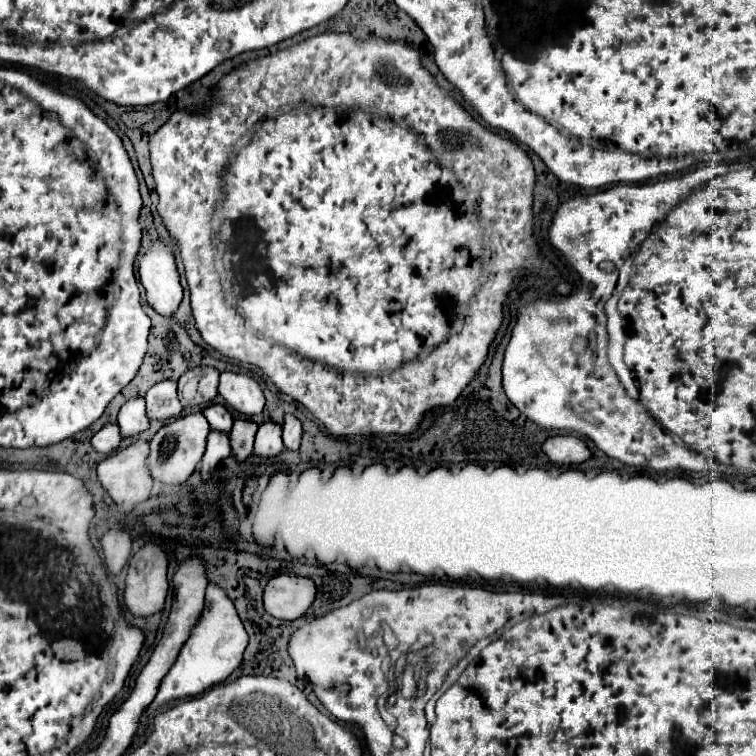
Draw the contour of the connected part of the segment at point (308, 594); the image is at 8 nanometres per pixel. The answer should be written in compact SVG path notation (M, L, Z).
M279 574L269 580L263 602L265 610L281 620L297 620L307 614L307 610L315 602L315 582L303 576L287 576Z

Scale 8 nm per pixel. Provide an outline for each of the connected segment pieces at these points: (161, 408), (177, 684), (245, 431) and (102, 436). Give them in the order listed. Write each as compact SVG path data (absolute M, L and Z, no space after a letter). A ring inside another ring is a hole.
M163 380L147 390L147 416L153 420L179 418L183 404L177 398L177 382Z
M209 582L203 616L199 618L199 622L193 628L189 640L185 642L185 646L181 648L177 662L173 664L173 668L167 672L165 680L161 682L155 700L151 702L151 706L147 706L147 710L139 718L139 732L135 734L133 740L141 738L145 734L147 724L149 724L149 714L155 712L159 706L163 706L171 700L177 700L177 698L197 696L197 694L209 690L211 686L223 682L233 670L237 670L243 662L243 652L247 648L247 642L249 642L249 636L245 632L245 626L243 626L241 618L235 612L235 606L233 606L231 598L223 592L223 588Z
M235 420L233 430L229 432L231 438L231 450L237 462L245 462L253 454L253 442L255 442L257 424L249 420Z
M107 424L107 426L103 426L103 430L99 430L95 436L93 436L93 440L95 440L95 450L97 452L103 452L103 454L111 454L117 446L119 446L119 442L121 442L121 434L119 434L119 426L117 424Z

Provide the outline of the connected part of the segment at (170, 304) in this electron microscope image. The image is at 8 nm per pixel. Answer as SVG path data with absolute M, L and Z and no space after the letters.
M155 240L139 258L141 284L147 292L147 304L161 316L173 318L181 304L183 288L171 250L163 240Z

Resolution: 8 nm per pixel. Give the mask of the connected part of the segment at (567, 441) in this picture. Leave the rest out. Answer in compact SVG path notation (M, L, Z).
M551 436L543 442L541 450L551 462L559 466L581 464L591 456L587 444L577 436Z

